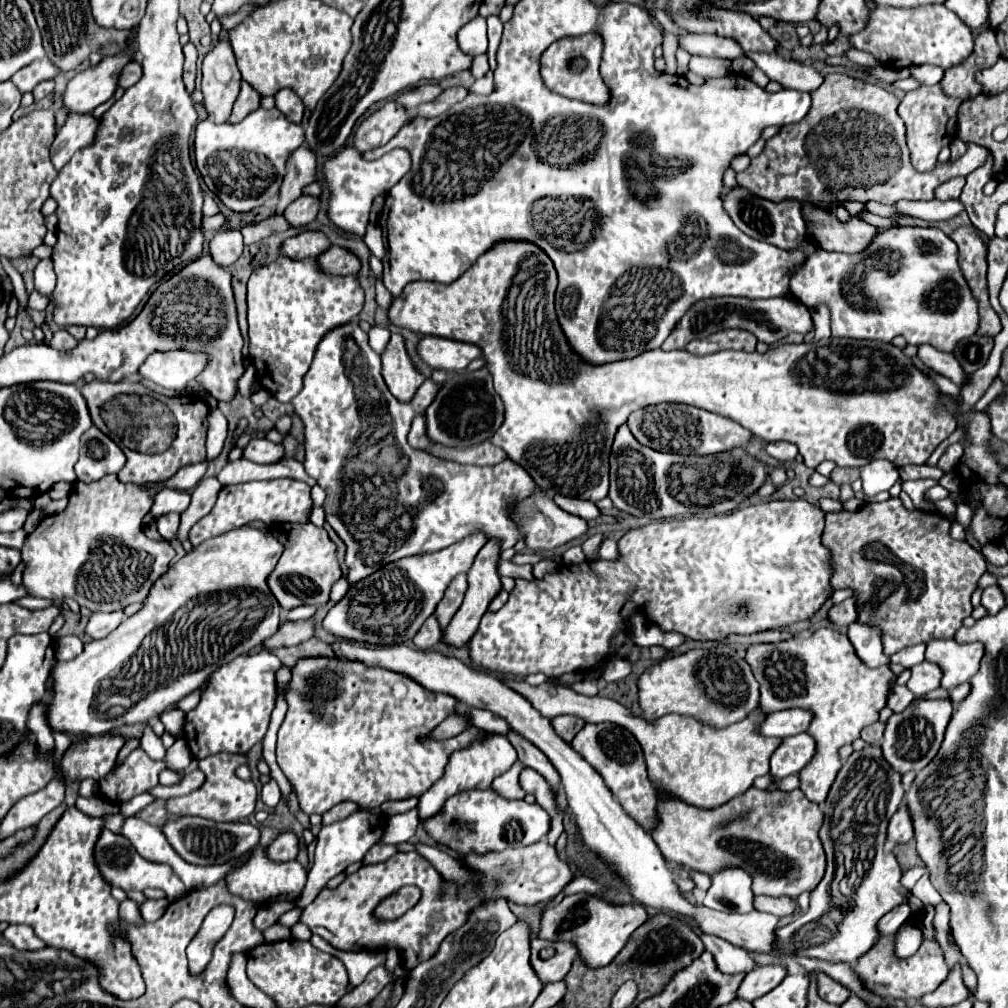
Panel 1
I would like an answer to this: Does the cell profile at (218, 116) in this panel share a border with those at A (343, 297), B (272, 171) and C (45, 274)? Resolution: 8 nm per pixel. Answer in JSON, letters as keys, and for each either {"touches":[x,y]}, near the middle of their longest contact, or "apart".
{"A":"apart","B":{"touches":[216,122]},"C":"apart"}

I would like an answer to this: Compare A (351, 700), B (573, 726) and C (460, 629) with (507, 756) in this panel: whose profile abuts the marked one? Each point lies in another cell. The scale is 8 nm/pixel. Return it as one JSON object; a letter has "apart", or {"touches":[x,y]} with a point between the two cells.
{"A":{"touches":[448,760]},"B":"apart","C":"apart"}

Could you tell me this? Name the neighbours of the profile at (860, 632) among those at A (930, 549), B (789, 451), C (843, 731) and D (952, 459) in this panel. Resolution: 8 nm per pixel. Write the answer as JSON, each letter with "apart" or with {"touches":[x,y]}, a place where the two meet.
{"A":{"touches":[881,635]},"B":"apart","C":{"touches":[860,658]},"D":"apart"}

